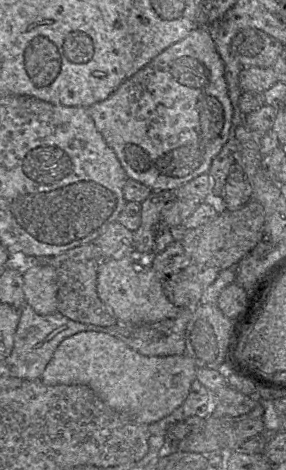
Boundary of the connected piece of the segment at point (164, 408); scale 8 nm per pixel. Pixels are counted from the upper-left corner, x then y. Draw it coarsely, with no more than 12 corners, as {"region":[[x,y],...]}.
{"region":[[79,333],[41,376],[90,387],[153,426],[198,381],[189,356],[147,357],[115,336]]}

